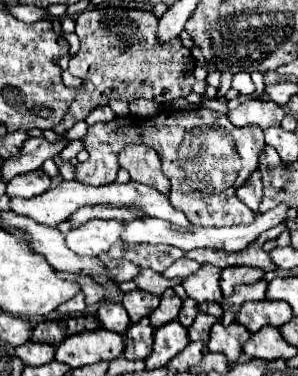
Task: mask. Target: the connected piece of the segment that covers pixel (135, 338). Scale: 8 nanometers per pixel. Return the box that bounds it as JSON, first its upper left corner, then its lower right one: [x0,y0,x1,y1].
[124,317,154,359]

